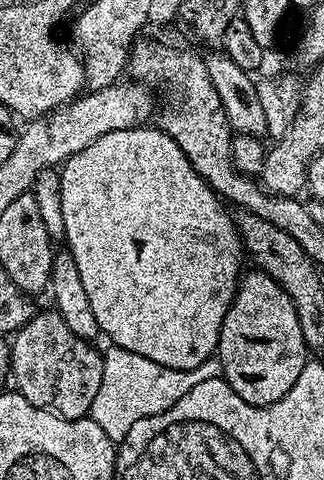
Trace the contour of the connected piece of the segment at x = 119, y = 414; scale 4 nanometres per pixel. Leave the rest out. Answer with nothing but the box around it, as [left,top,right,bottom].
[90,345,221,441]

